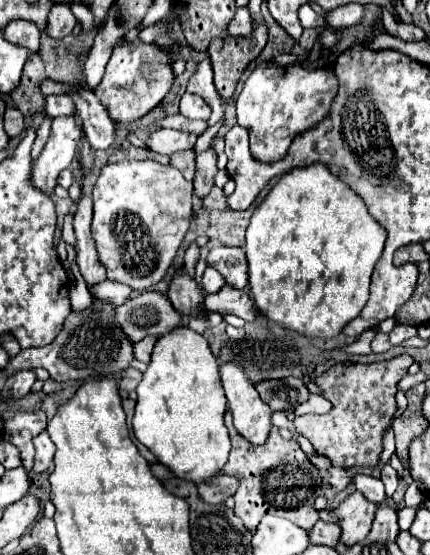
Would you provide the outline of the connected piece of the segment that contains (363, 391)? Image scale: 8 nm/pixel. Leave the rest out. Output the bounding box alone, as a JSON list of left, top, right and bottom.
[293,354,413,490]

